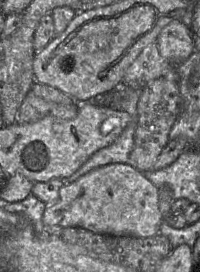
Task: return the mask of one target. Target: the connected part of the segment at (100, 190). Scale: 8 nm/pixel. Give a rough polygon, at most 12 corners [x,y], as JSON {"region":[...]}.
{"region":[[127,163],[101,166],[46,206],[45,226],[160,233],[158,188]]}

